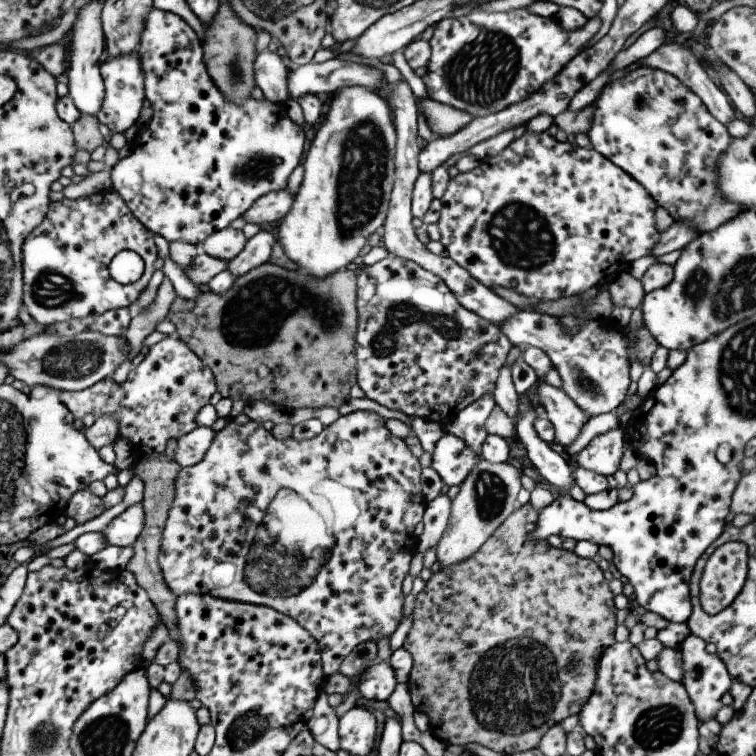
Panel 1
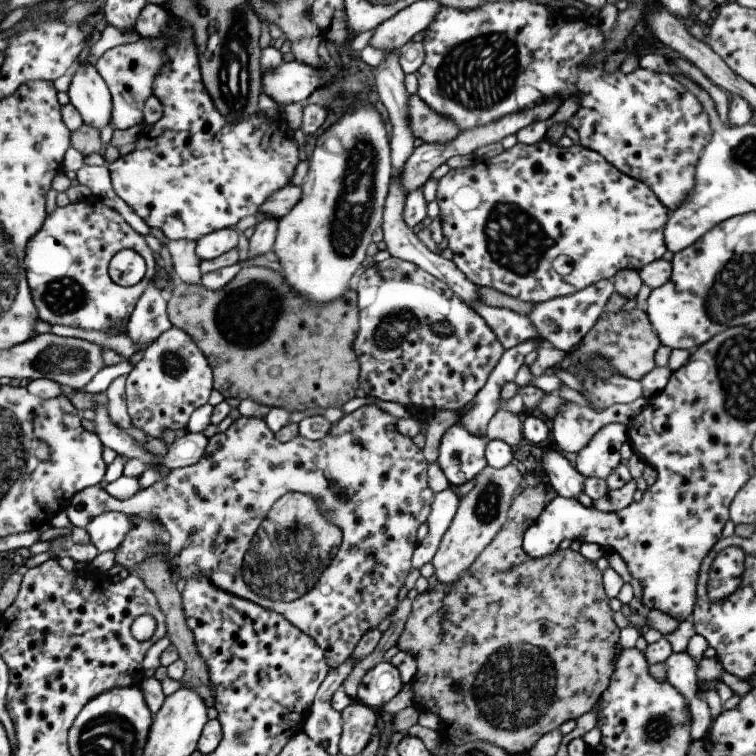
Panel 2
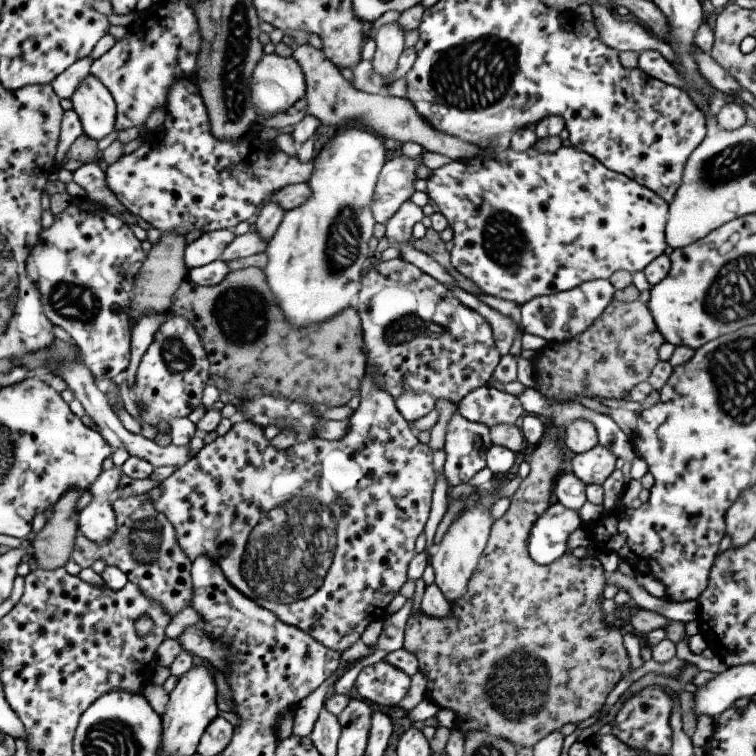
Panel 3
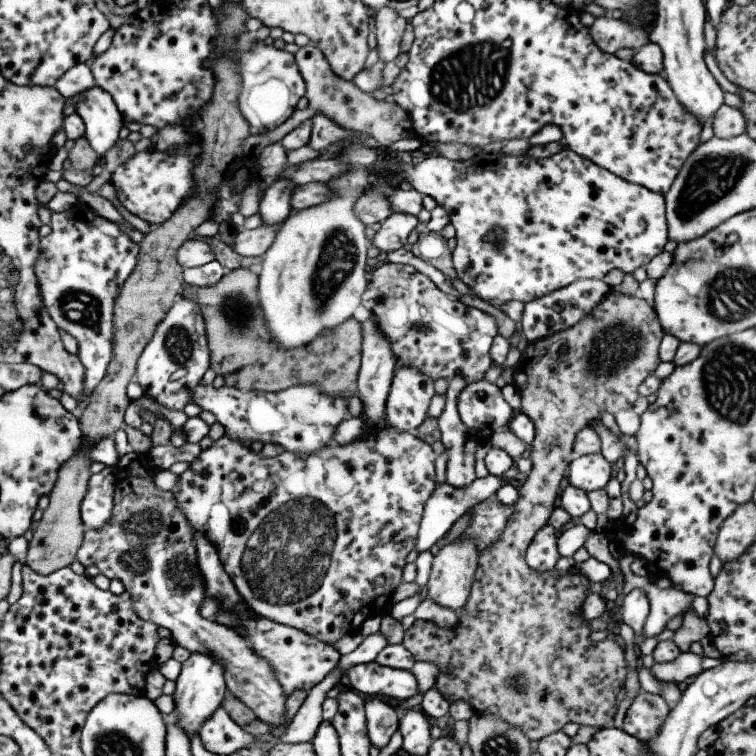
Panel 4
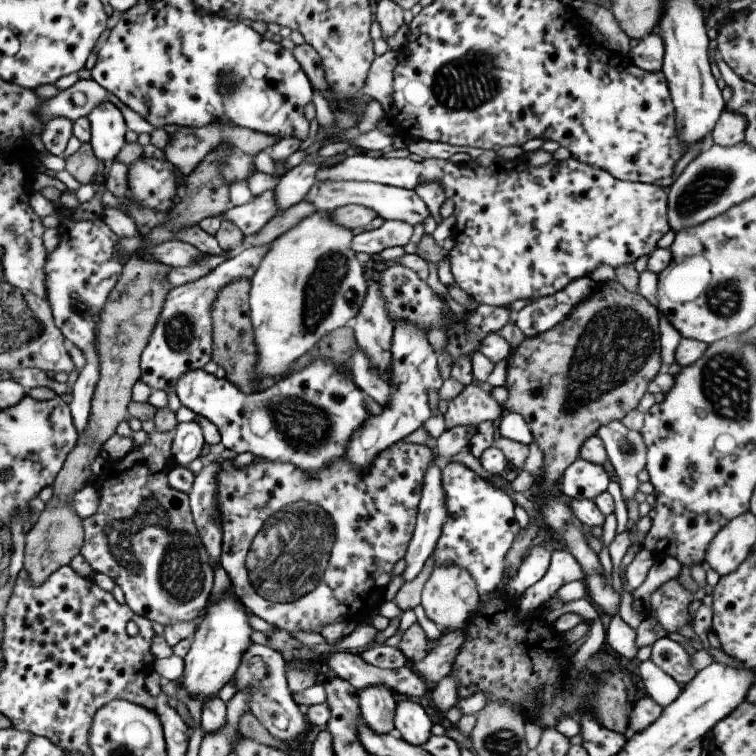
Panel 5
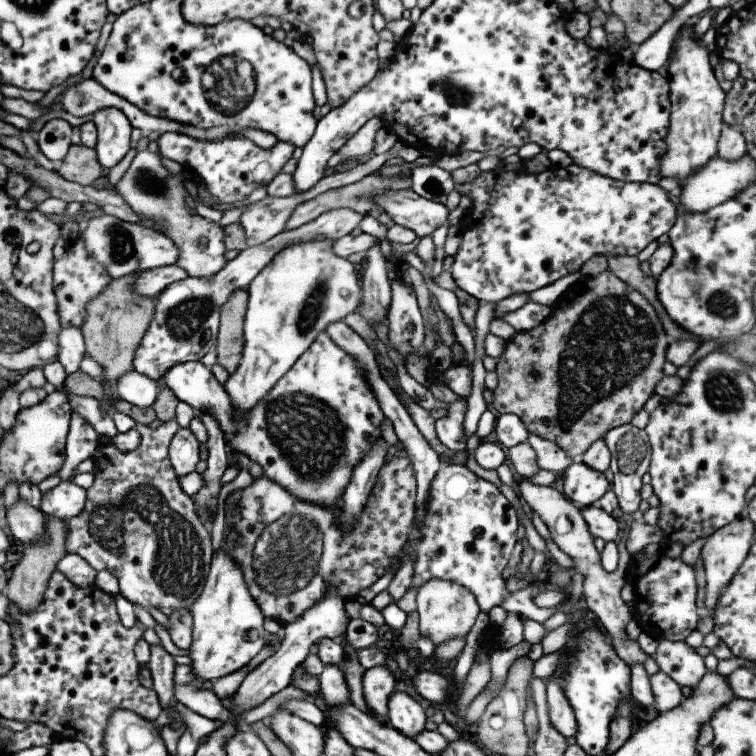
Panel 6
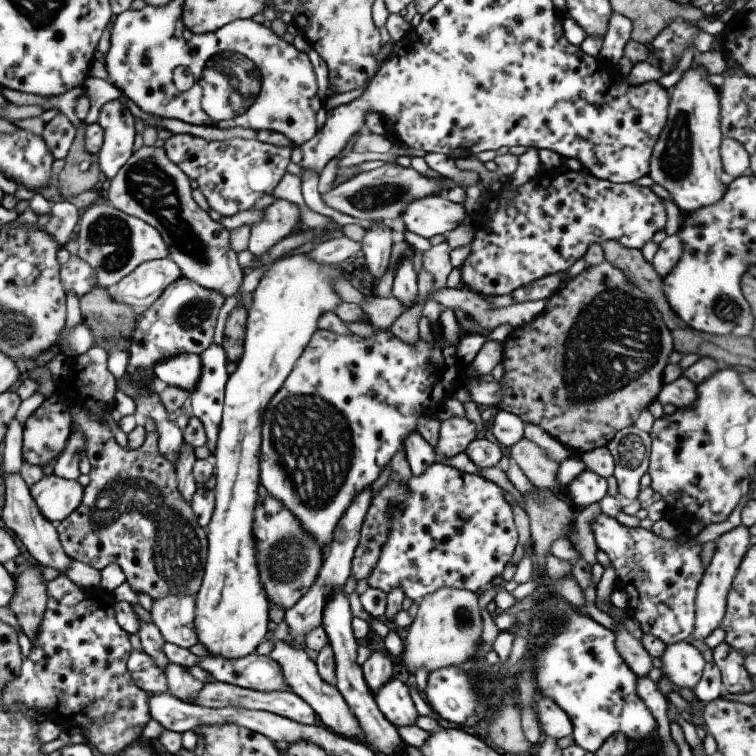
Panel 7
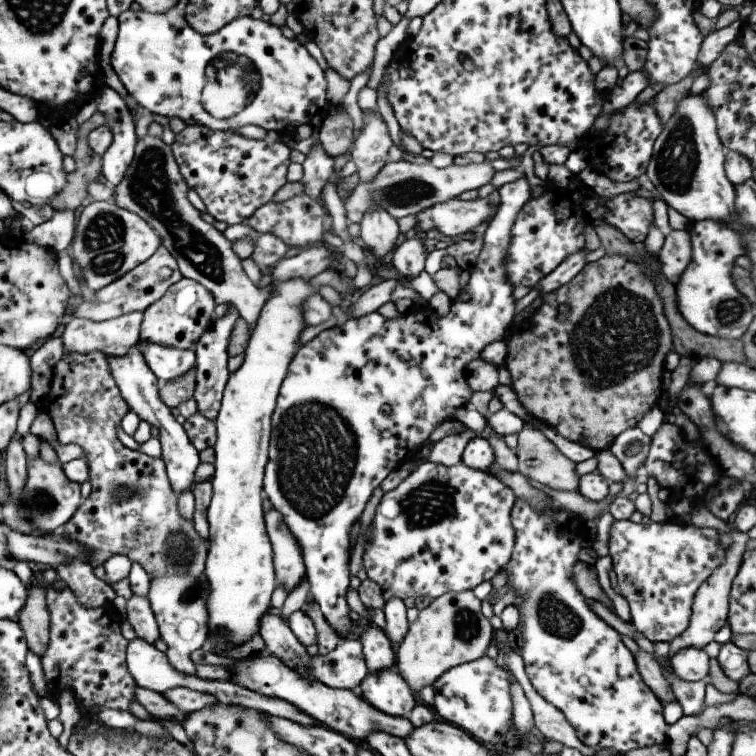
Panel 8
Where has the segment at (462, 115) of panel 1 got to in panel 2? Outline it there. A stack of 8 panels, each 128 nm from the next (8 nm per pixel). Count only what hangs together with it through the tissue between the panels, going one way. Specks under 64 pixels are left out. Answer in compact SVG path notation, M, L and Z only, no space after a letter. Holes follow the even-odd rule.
M409 95L407 100L407 123L411 135L422 143L451 143L459 130L454 123L432 112L416 95Z

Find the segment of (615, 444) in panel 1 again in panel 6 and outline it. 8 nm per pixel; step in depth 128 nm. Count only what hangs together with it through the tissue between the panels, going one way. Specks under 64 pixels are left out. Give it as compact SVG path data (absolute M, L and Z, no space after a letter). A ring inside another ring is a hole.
M574 460L568 468L565 468L561 478L562 495L579 510L601 499L611 487L601 472L588 468L580 460Z

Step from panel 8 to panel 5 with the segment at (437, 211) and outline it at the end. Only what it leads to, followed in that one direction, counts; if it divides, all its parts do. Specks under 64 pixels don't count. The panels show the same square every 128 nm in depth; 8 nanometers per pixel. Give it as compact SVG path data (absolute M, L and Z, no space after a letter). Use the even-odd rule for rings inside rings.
M315 181L309 188L303 202L309 202L315 206L318 212L331 212L334 208L339 208L349 204L357 204L369 208L383 220L401 220L407 222L409 226L423 224L423 220L430 215L425 203L413 192L413 190L402 189L389 185L382 185L369 181Z

